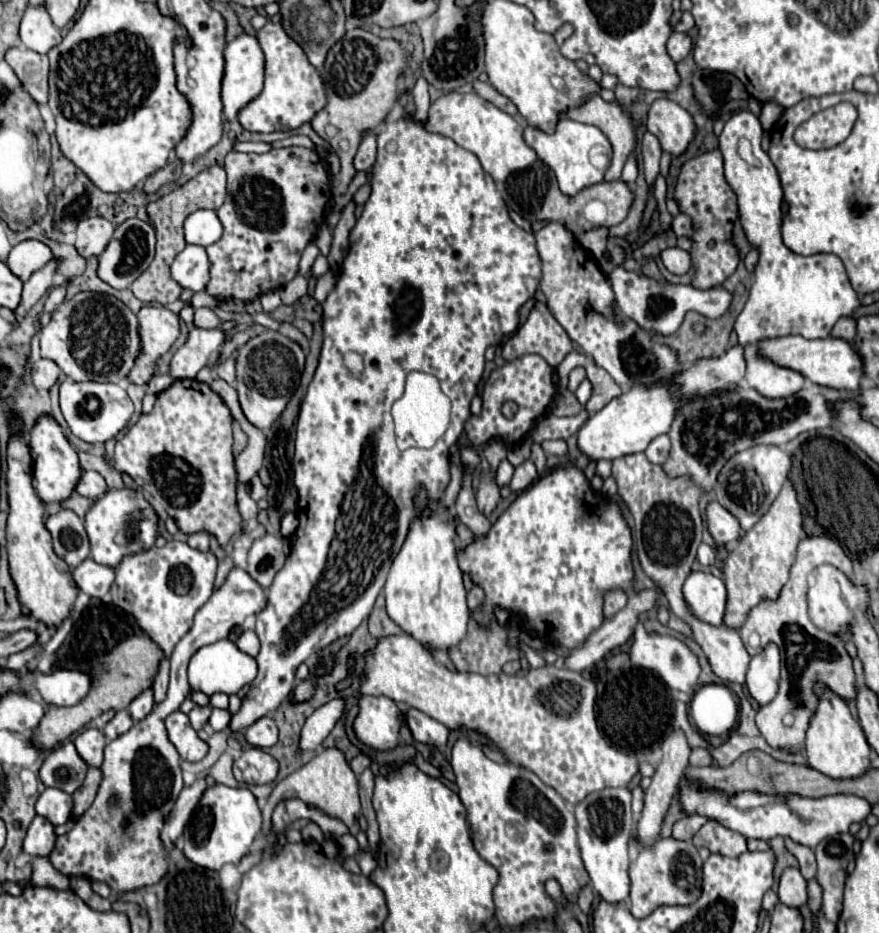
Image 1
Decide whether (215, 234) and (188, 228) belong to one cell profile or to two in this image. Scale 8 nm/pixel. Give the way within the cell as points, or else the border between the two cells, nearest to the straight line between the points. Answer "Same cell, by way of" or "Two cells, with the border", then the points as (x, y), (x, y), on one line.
Same cell, by way of (201, 229)

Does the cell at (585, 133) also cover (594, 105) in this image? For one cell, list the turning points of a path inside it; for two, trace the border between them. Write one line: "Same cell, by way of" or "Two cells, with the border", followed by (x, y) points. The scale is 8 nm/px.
Two cells, with the border (560, 119), (571, 119), (597, 126), (609, 139), (612, 151), (610, 166), (605, 172), (604, 181)

